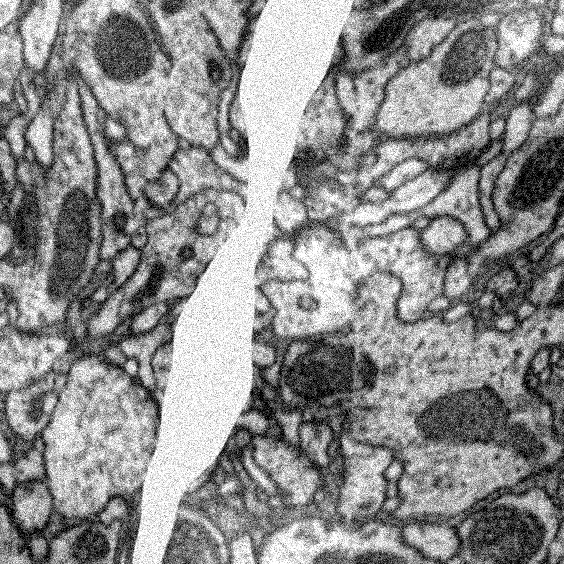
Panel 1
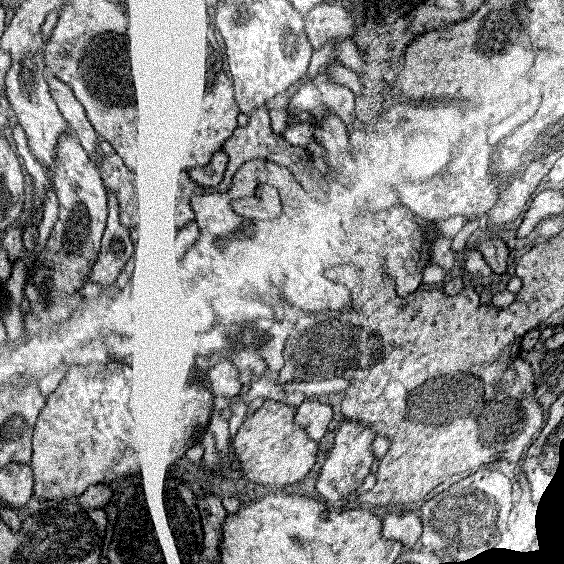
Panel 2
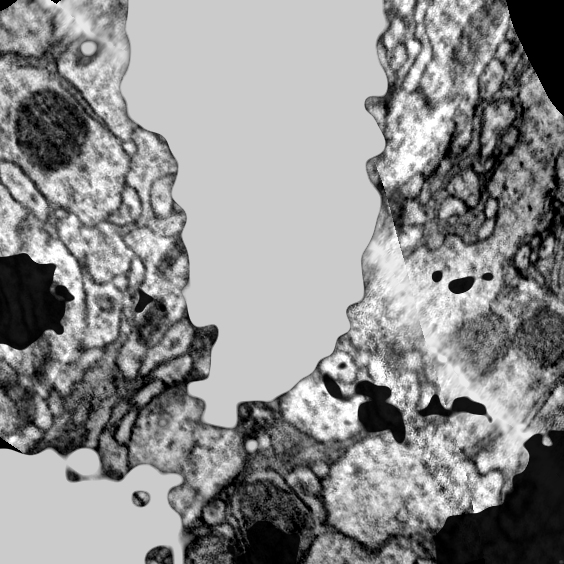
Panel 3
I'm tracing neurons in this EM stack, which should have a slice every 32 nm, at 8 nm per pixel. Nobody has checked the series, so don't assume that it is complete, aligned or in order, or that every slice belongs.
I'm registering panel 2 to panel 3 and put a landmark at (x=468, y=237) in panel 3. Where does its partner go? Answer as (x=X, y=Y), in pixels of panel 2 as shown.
(x=485, y=298)

